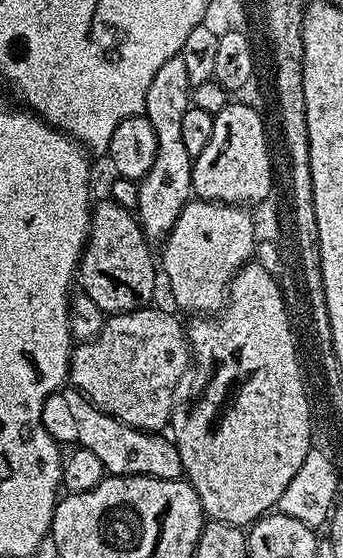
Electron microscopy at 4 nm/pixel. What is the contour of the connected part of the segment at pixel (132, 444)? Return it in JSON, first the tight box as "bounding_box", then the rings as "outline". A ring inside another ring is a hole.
{"bounding_box":[68,398,184,480],"outline":[[[76,398],[68,412],[76,423],[76,441],[79,447],[92,451],[102,461],[105,473],[109,476],[153,476],[167,480],[179,480],[184,476],[182,458],[176,445],[167,435],[143,432],[126,426],[112,416],[89,404],[87,399]]]}

